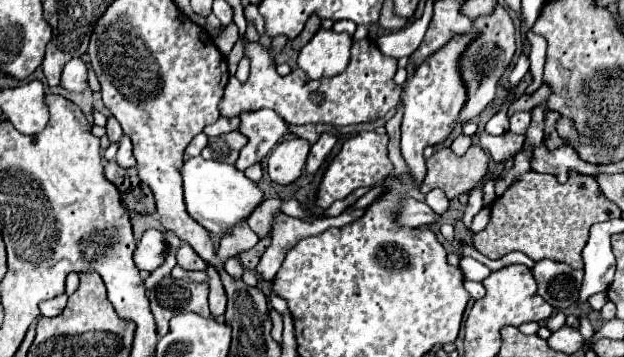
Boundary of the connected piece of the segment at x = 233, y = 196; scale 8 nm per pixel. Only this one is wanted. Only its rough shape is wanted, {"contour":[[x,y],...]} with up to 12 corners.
{"contour":[[233,164],[181,166],[188,214],[225,236],[263,202]]}

